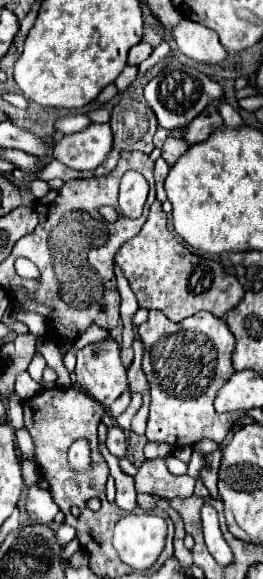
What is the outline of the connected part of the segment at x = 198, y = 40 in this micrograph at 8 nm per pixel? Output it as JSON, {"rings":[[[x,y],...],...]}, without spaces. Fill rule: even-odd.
{"rings":[[[185,17],[181,19],[181,23],[172,27],[171,34],[177,47],[181,49],[181,53],[185,53],[187,57],[191,57],[195,61],[219,63],[227,55],[227,51],[219,43],[217,33],[213,33],[211,29],[195,23],[195,21],[189,21]]]}

